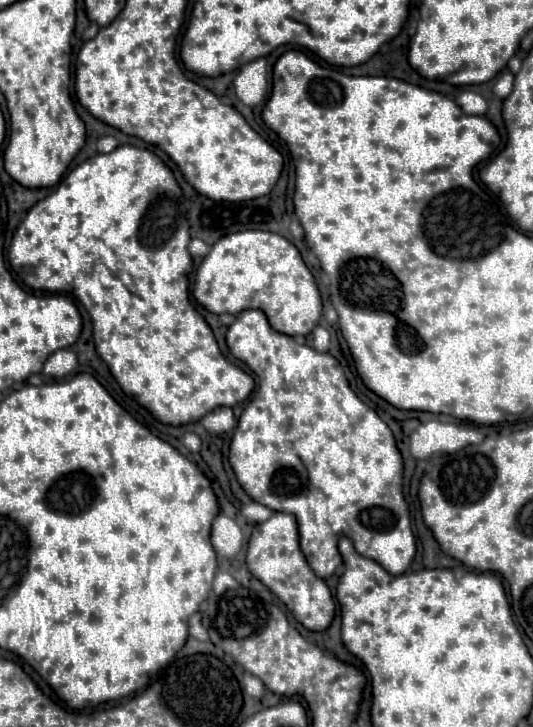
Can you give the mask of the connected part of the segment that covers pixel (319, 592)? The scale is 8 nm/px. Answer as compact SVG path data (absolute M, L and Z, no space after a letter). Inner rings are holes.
M274 512L262 524L256 524L246 550L246 564L252 576L256 576L266 588L270 588L294 614L294 618L312 632L324 632L334 618L334 600L326 582L310 570L304 554L298 546L298 526L292 514Z

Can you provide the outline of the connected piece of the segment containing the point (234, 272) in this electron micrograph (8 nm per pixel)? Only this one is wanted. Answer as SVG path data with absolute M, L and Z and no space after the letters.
M246 230L220 238L196 270L194 300L214 314L238 314L246 308L262 308L270 326L286 336L306 336L322 314L316 282L300 252L280 234Z

